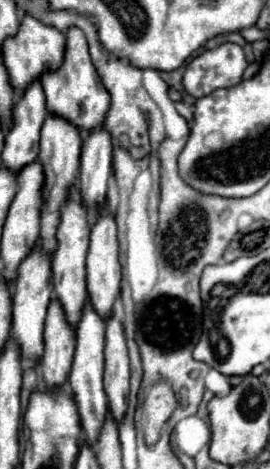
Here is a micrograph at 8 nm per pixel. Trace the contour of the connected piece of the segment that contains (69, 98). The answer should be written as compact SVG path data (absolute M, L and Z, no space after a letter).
M72 26L66 32L66 54L62 66L56 72L42 74L40 84L44 88L46 106L50 114L72 122L82 132L92 132L104 124L106 112L110 108L110 94L106 92L106 88L102 88L102 82L98 80L98 74L90 64L88 44L80 28Z

